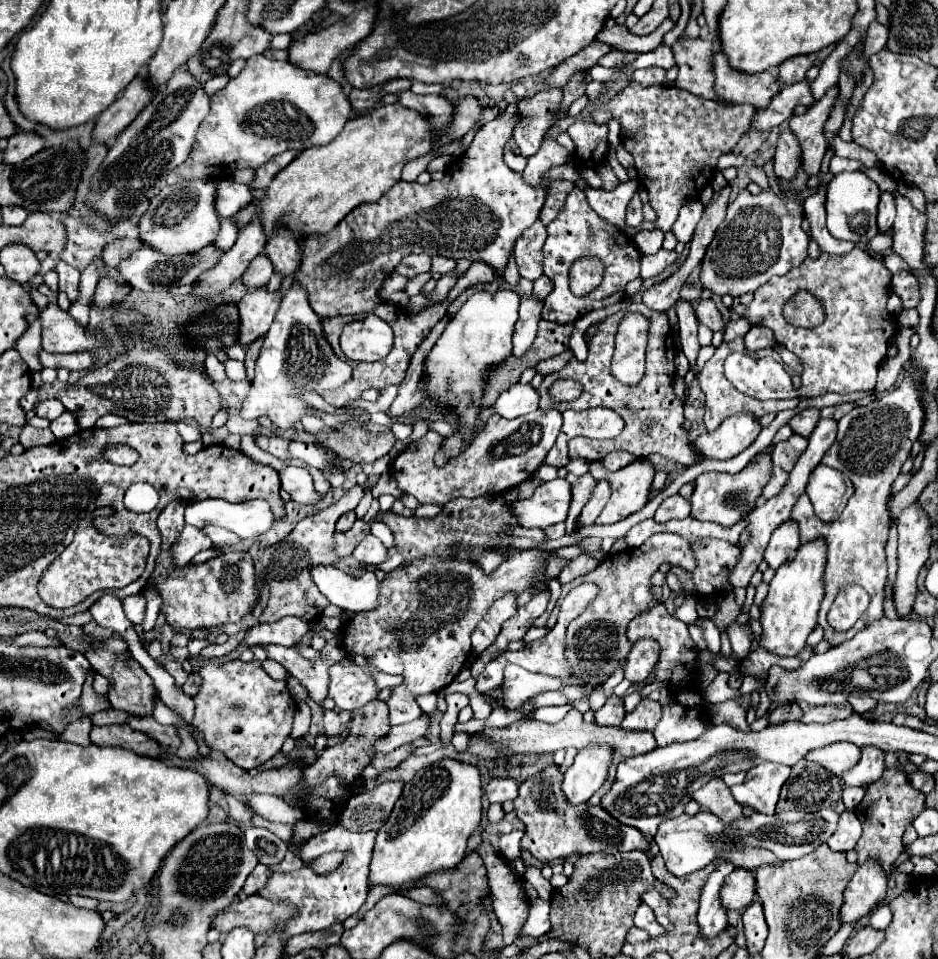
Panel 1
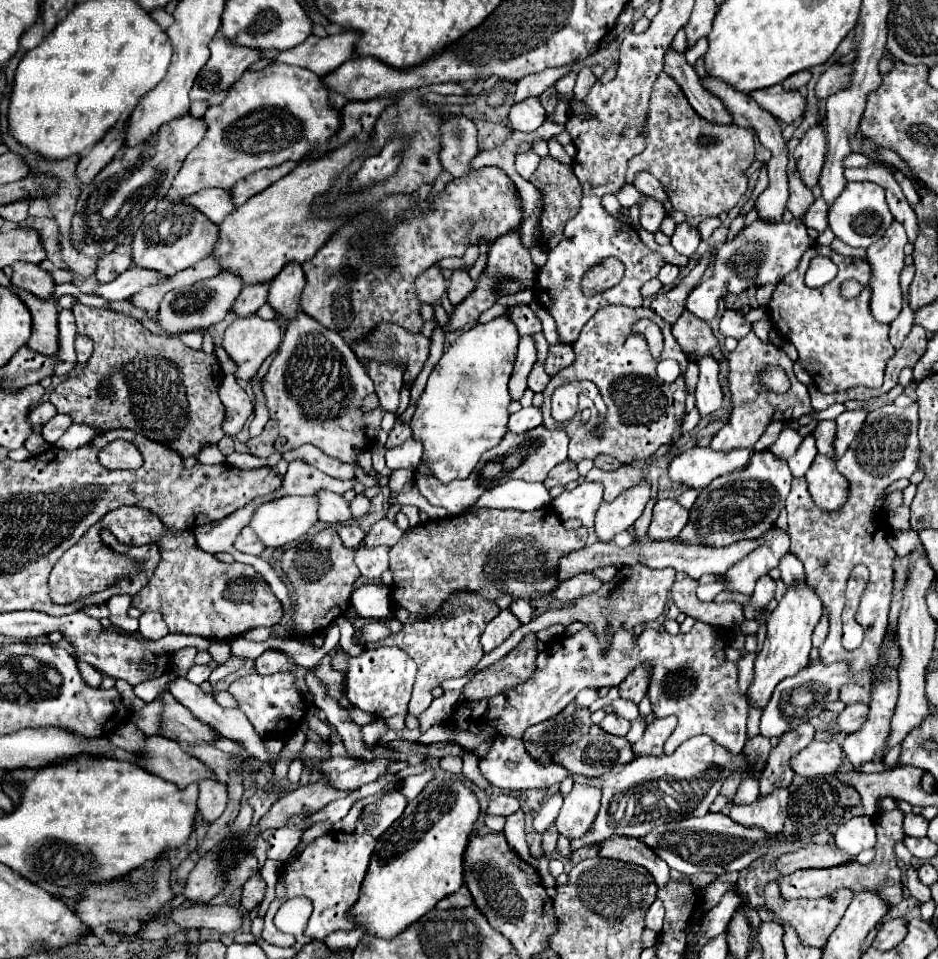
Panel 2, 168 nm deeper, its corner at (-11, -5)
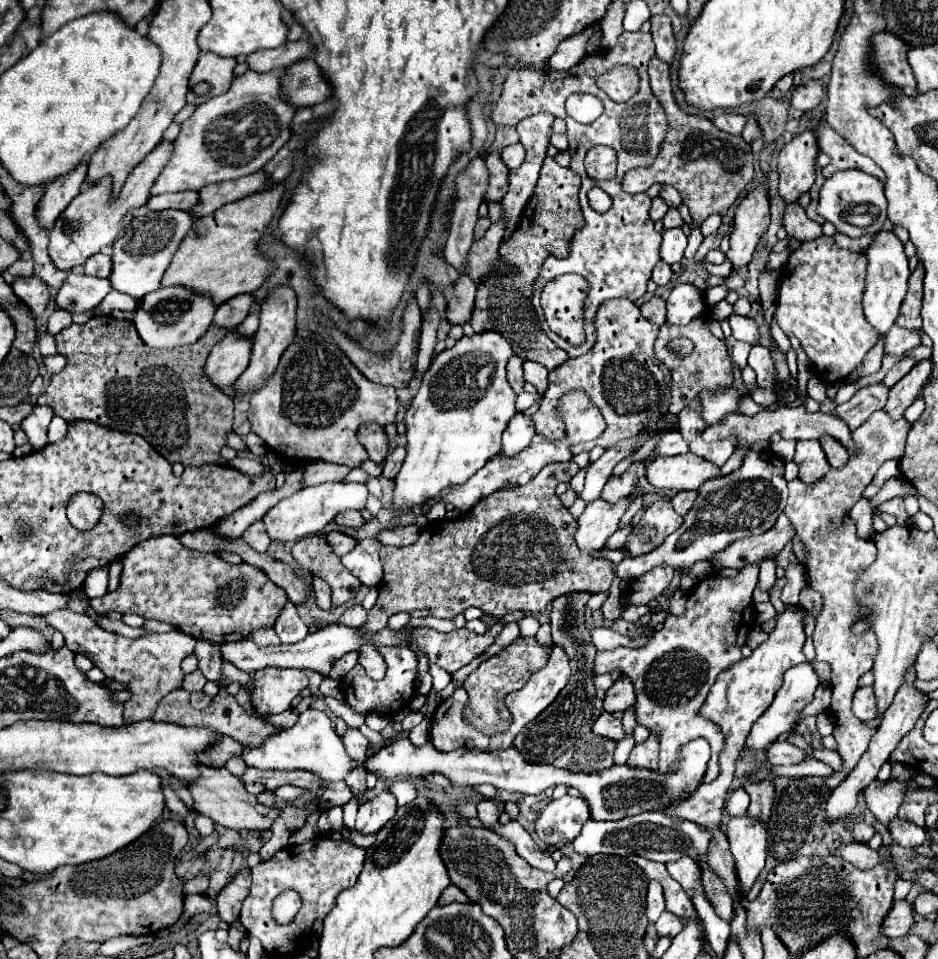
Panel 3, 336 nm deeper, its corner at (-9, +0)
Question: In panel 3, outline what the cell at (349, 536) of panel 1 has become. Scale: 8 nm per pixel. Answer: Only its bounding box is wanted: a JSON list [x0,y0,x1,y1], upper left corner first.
[377,526,419,546]

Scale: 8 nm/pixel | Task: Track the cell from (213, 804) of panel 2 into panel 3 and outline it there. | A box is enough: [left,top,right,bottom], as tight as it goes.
[195,814,215,836]

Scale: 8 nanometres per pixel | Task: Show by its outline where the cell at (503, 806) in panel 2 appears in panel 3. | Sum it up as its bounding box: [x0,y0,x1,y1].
[477,800,499,824]

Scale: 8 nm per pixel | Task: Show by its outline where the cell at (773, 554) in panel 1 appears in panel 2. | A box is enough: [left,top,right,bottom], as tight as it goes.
[779,555,805,587]

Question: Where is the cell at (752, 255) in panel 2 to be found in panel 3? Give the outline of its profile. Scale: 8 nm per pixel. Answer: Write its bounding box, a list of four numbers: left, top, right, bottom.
[667,284,705,324]

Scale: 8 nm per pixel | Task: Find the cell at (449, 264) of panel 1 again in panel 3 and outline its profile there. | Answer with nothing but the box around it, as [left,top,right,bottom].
[447,274,477,324]

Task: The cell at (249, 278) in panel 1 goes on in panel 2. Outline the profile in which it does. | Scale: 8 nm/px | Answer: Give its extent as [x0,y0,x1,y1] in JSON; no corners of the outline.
[231,285,269,317]

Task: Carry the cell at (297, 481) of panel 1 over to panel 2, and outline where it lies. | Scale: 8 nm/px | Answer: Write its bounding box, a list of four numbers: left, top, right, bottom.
[317,491,353,525]

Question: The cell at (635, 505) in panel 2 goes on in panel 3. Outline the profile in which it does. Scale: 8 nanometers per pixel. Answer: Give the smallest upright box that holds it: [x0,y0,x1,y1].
[575,496,631,552]

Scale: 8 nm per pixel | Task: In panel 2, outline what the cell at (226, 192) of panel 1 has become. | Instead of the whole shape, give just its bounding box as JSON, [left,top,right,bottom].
[181,189,235,225]

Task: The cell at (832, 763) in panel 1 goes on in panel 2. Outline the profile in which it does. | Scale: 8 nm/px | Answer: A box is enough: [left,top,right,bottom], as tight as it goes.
[789,741,843,777]

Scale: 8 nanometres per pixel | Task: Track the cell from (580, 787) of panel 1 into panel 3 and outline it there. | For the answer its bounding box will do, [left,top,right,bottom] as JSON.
[537,796,591,846]

